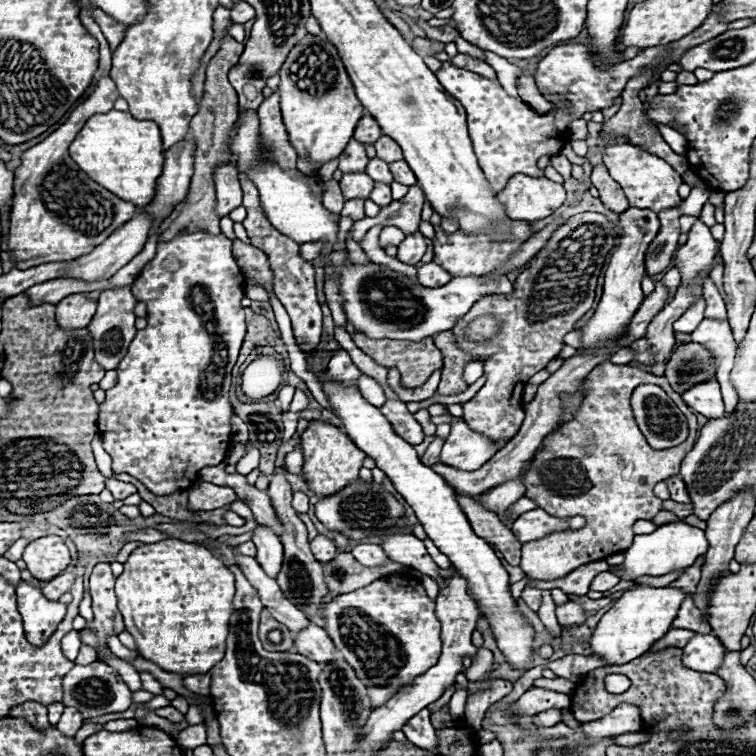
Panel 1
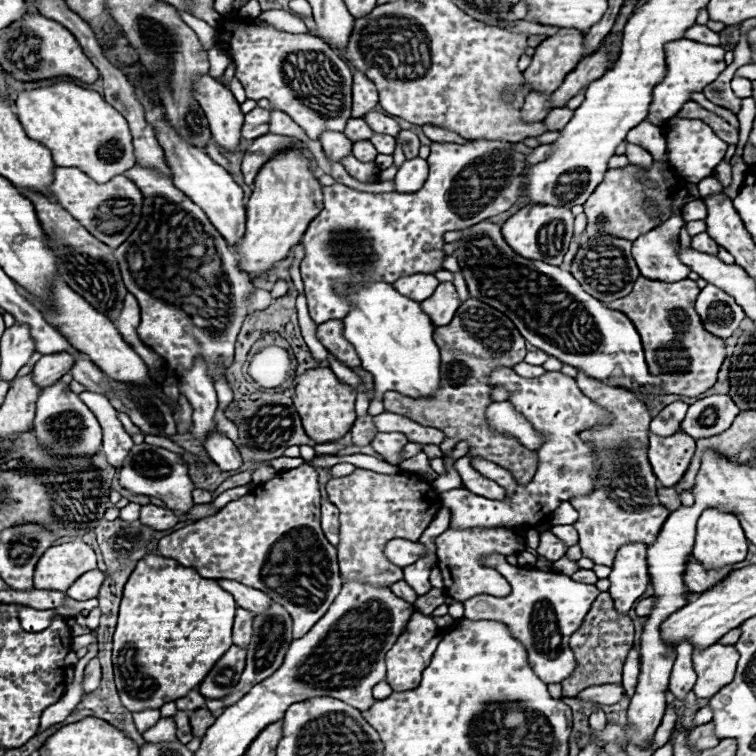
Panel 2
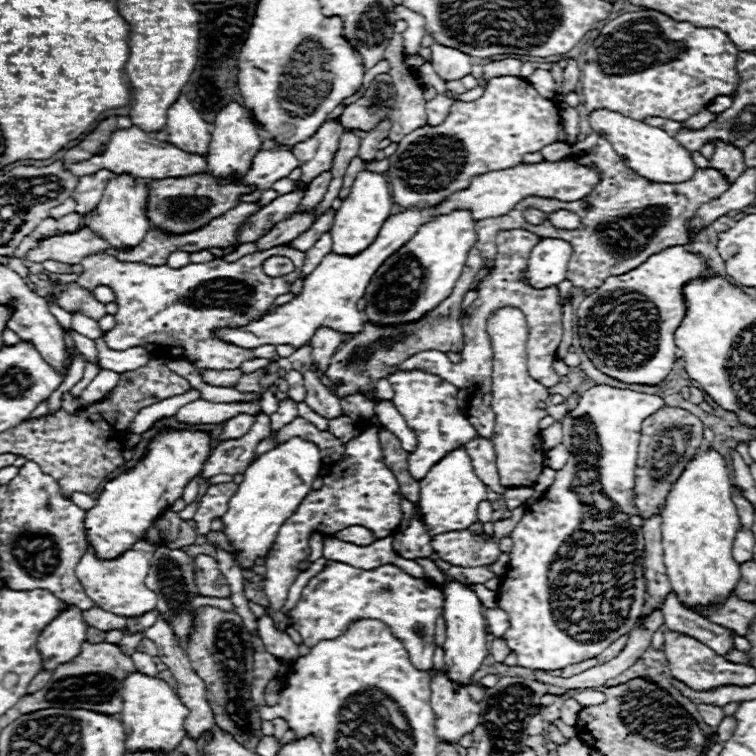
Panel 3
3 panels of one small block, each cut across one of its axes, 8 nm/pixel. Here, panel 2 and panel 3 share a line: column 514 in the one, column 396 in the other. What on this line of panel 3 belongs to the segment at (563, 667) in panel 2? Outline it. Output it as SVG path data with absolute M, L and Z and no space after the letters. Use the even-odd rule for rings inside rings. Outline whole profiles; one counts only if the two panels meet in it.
M330 562L322 572L318 572L304 586L298 604L290 610L292 626L300 632L306 646L314 646L320 640L330 640L342 636L350 622L362 618L374 618L386 622L394 636L406 646L410 654L410 664L416 670L432 668L434 654L434 626L436 618L442 614L442 592L434 582L426 578L414 578L400 570L398 566L386 564L372 570L354 568L342 562Z

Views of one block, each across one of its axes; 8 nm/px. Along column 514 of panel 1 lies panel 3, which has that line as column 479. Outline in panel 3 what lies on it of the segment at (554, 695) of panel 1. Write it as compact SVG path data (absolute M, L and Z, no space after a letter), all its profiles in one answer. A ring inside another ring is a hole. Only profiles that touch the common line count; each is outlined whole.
M430 670L432 710L436 716L436 734L444 742L458 742L460 736L478 726L480 704L470 696L456 696L444 672Z

